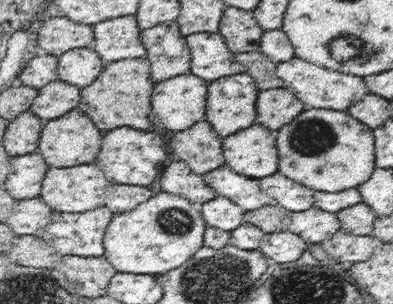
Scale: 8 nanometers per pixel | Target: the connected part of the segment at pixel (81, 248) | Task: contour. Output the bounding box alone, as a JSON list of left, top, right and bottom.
[39,204,114,257]

